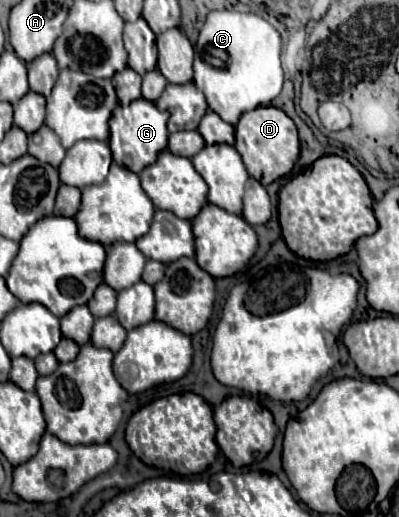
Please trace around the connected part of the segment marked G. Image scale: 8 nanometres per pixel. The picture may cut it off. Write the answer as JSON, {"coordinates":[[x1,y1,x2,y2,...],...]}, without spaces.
{"coordinates":[[137,99,129,103,127,107,115,107,111,119,109,119,109,147,113,153,113,161,119,167,127,167,133,173,141,173,147,165,153,165,159,157,159,153,167,147,167,119,169,113,155,107,155,103,149,103,147,99]]}

